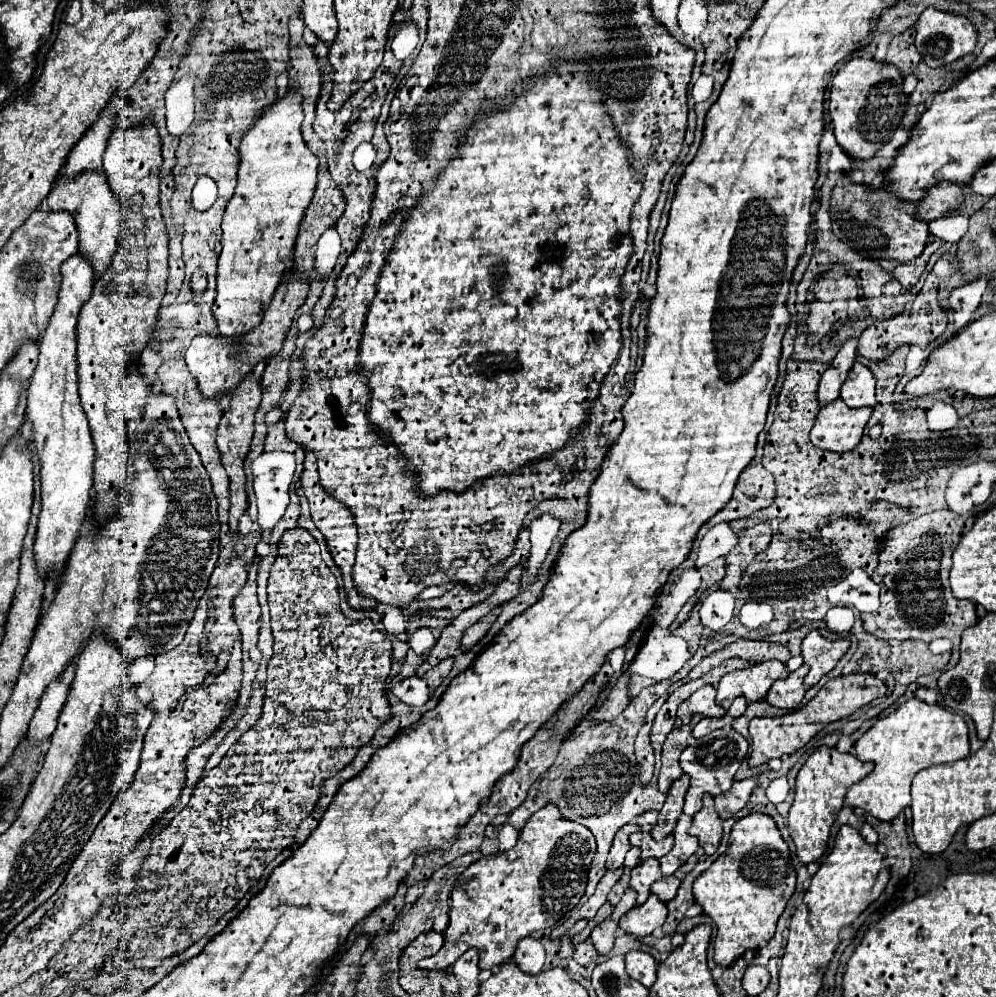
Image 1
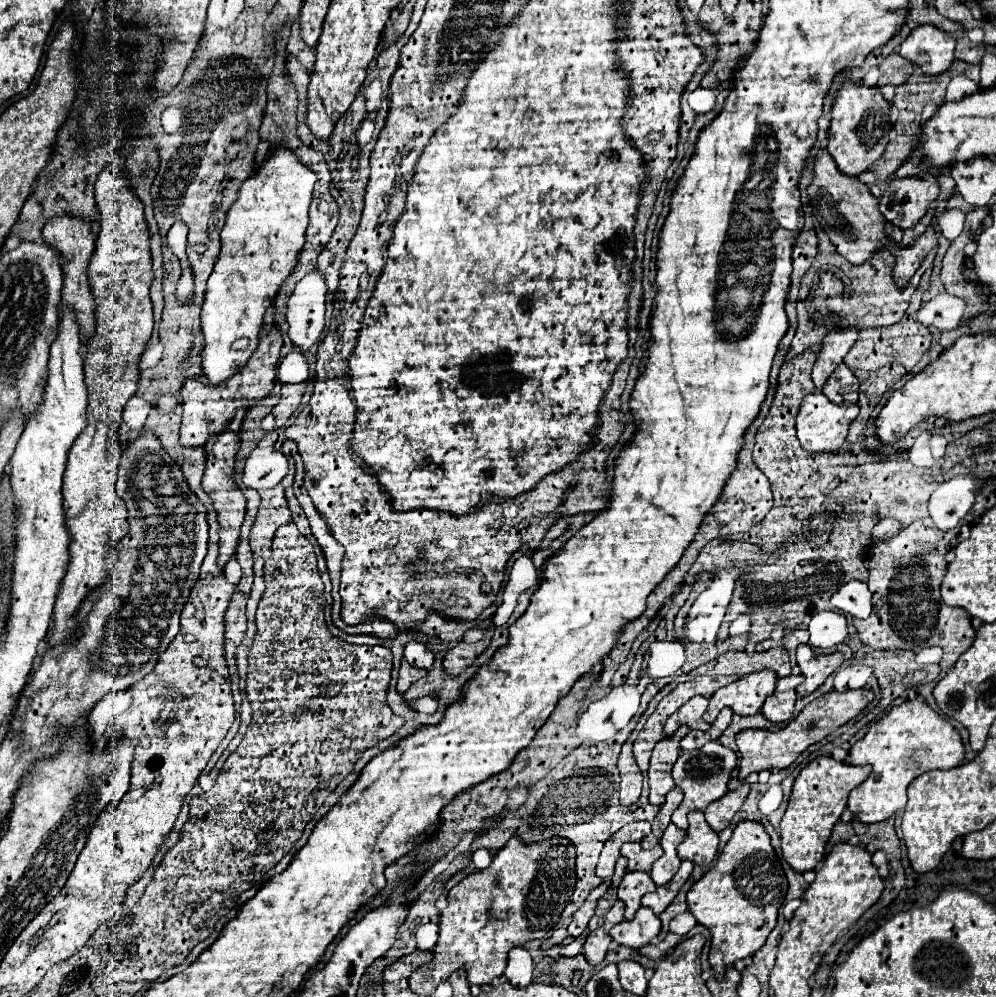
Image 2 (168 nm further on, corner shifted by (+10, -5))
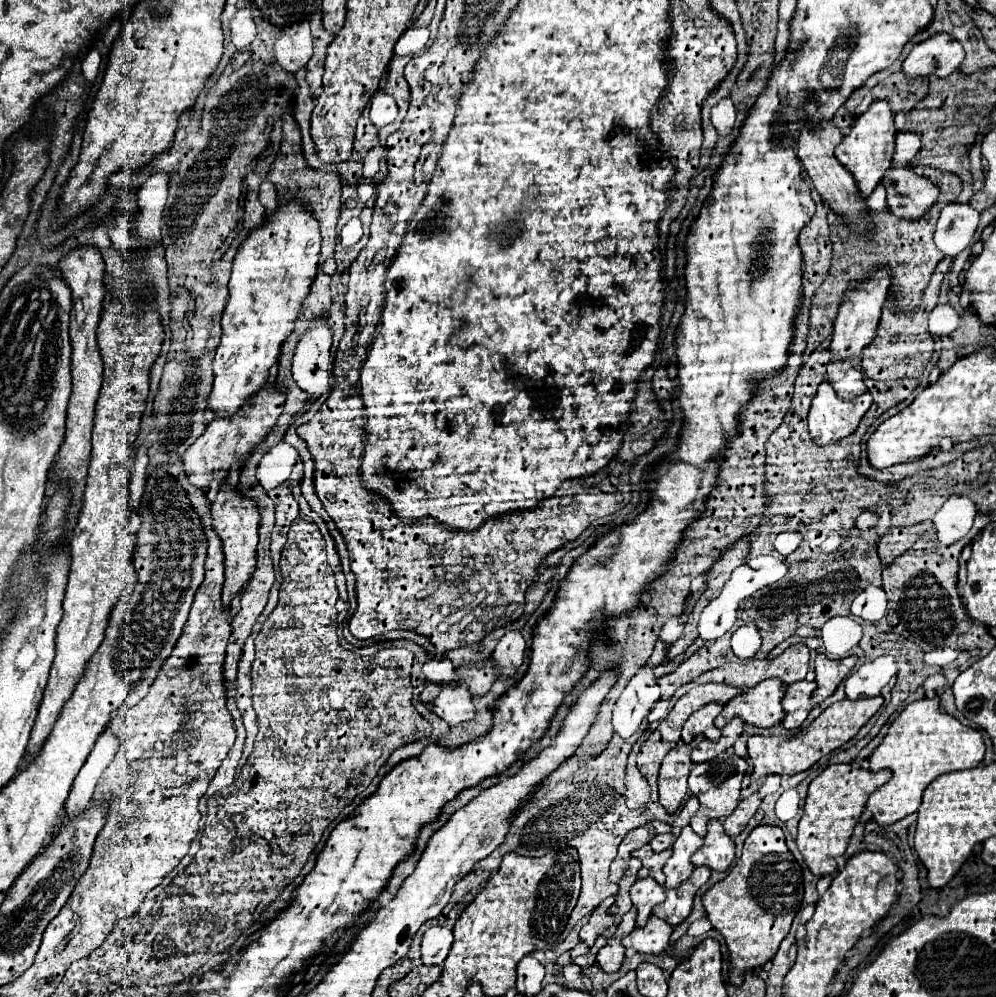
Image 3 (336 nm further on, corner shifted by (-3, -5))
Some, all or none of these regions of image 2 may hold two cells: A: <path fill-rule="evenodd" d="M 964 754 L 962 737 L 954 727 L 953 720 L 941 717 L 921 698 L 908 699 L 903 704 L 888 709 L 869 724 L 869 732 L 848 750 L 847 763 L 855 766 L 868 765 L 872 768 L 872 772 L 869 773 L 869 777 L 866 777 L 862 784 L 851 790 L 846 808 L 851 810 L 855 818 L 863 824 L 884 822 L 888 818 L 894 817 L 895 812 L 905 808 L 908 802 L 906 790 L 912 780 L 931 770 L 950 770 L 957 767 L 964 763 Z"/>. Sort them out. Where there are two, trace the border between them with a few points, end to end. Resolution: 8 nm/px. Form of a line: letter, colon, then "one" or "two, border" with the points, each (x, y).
A: one

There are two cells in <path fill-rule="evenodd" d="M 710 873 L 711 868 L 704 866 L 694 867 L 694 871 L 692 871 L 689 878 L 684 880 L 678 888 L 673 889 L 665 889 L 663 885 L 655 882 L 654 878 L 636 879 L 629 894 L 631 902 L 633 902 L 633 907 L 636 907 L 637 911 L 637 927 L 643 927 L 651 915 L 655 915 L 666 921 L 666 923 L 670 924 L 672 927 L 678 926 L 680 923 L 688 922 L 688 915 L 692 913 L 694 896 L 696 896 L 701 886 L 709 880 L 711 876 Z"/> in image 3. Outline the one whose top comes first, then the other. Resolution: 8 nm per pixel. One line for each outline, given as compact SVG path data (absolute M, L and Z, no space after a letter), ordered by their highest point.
M694 867L689 878L684 880L678 888L665 889L665 900L652 909L652 915L666 921L672 927L688 922L688 915L692 913L694 896L701 886L709 880L711 868Z
M654 878L636 879L630 889L630 899L636 907L637 927L643 927L652 915L652 909L665 900L665 887Z

